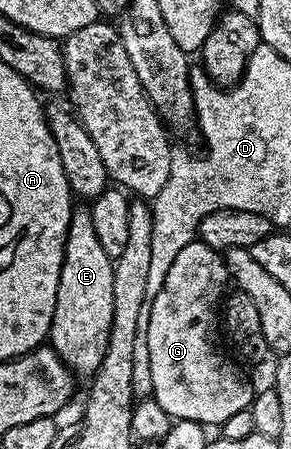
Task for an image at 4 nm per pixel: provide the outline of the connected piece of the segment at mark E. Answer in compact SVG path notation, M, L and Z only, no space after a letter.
M75 208L70 214L68 235L64 243L64 263L60 267L60 283L56 287L56 307L50 324L49 348L58 352L58 357L66 364L75 378L89 379L104 360L104 351L108 351L108 331L112 329L112 271L114 263L100 247L96 239L96 227L92 227L92 215L89 208Z

